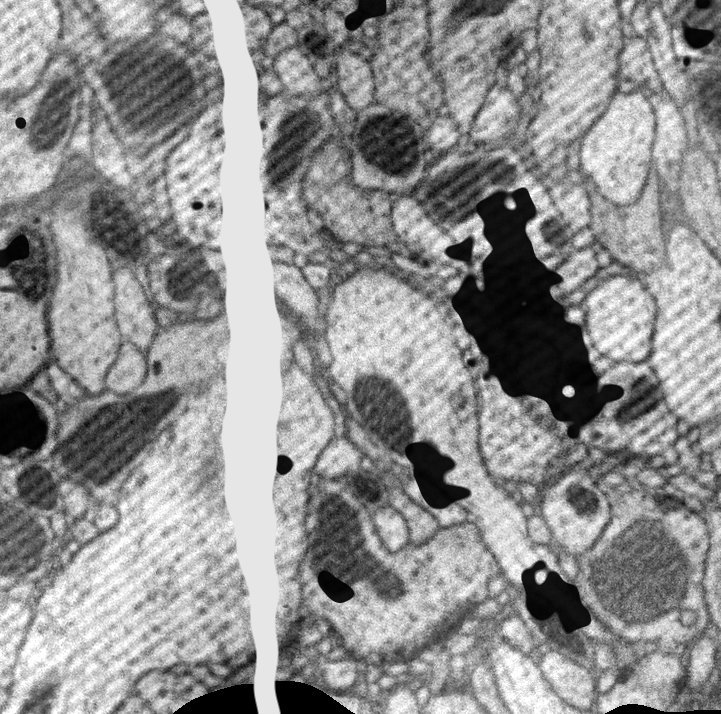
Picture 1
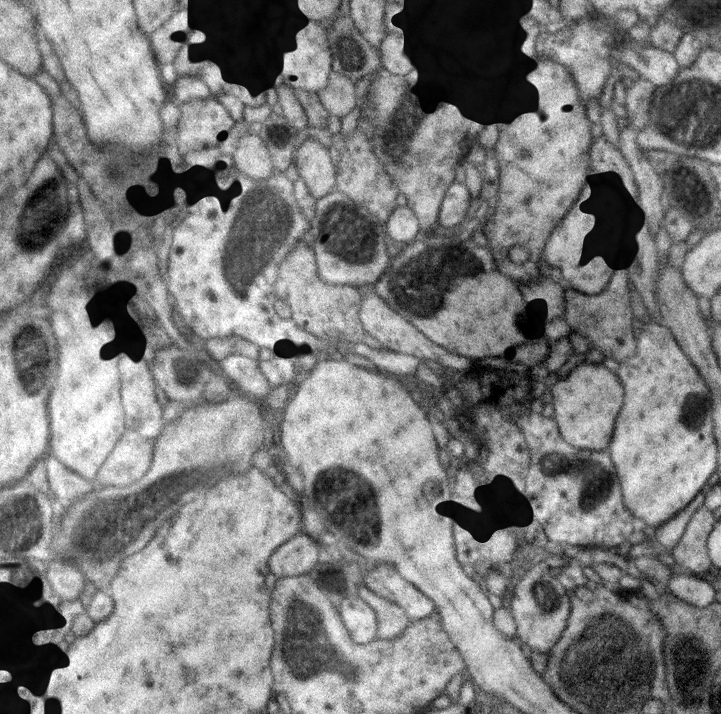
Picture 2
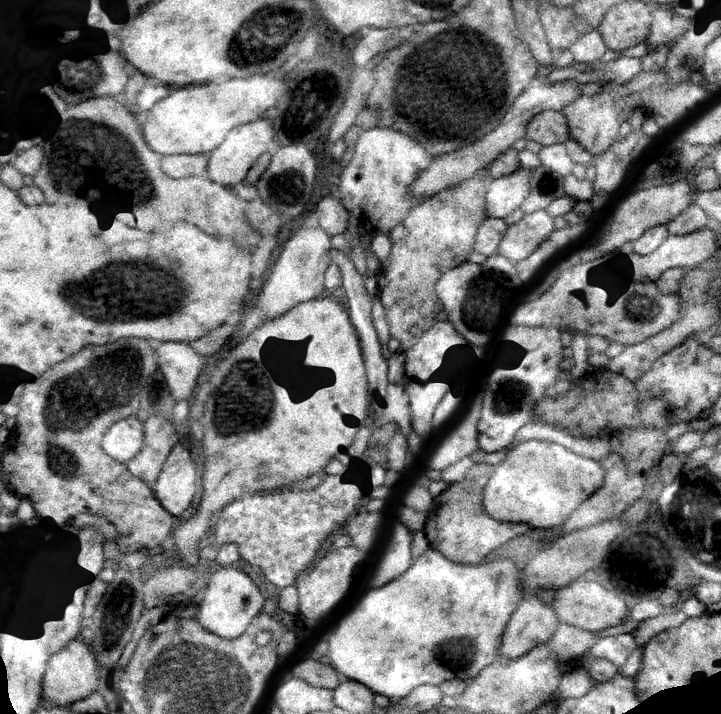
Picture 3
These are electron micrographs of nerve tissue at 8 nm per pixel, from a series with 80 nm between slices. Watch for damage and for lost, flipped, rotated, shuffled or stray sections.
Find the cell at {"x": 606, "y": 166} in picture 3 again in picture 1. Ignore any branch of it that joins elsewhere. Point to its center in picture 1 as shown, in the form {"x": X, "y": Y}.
{"x": 346, "y": 3}

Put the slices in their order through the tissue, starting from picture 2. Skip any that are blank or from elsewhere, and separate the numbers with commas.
2, 1, 3

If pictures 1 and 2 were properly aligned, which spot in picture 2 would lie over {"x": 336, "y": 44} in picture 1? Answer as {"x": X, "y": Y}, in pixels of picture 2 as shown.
{"x": 295, "y": 137}

